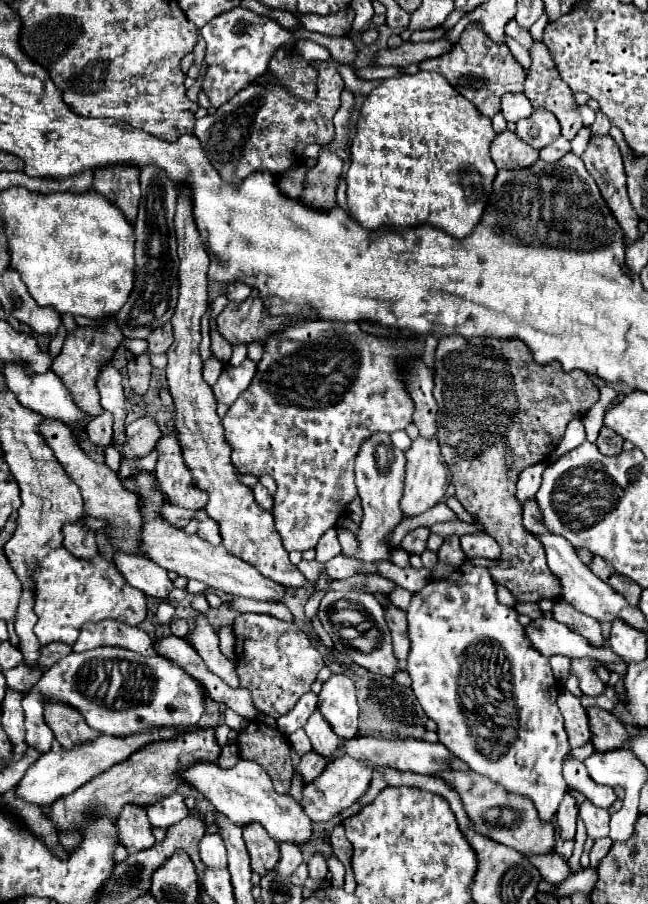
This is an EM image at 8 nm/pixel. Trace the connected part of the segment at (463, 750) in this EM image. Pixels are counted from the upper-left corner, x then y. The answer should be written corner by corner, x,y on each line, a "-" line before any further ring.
463,563
449,579
429,581
421,591
413,593
411,605
407,609
407,621
409,621
409,641
411,641
411,651
407,657
407,671
413,679
411,687
413,687
413,693
419,701
419,705
423,707
423,711
437,723
439,741
445,747
449,747
459,759
463,759
475,773
481,773
481,775
489,777
491,781
497,781
499,785
503,785
511,793
519,793
519,795
529,797
535,803
541,819
551,821
553,813
557,811
557,805
563,799
563,793
567,791
567,783
561,775
561,765
563,765
563,757
571,751
569,741
567,741
567,733
565,733
565,725
563,725
563,715
555,703
559,697
559,681
553,677
549,659
543,653
535,651
535,647
527,639
527,631
519,623
517,609
509,607
509,605
501,605
497,601
497,589
495,589
495,583
491,579
489,569
475,567
471,563

